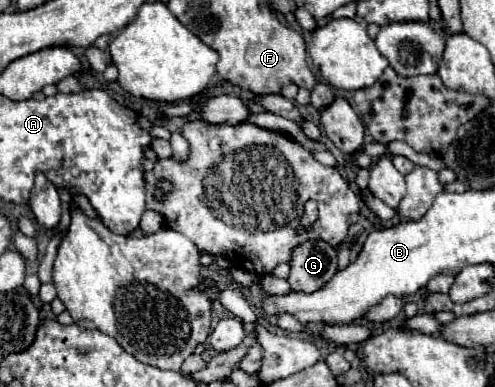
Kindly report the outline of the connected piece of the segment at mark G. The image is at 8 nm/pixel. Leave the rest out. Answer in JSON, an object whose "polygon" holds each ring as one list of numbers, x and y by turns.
{"polygon":[[321,240,305,242,295,248,291,258,289,286,293,292,317,292,337,272,337,250]]}

